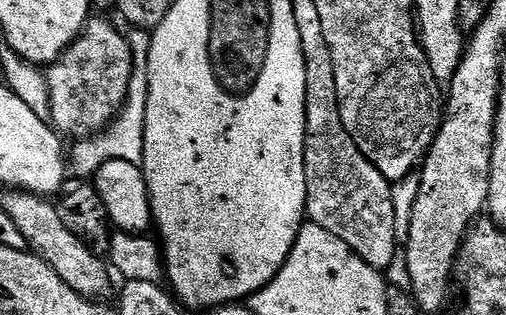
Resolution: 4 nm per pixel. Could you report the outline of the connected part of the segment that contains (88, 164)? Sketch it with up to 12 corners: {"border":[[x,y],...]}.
{"border":[[151,33],[130,34],[135,76],[106,130],[69,149],[91,179],[110,161],[142,166]]}

